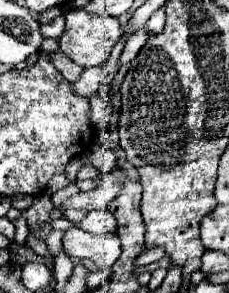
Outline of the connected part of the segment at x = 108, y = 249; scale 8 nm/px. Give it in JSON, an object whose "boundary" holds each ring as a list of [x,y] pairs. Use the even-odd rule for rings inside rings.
{"boundary":[[[71,226],[63,234],[63,248],[71,258],[91,258],[99,268],[111,268],[119,254],[121,244],[117,234],[91,234],[79,226]]]}

